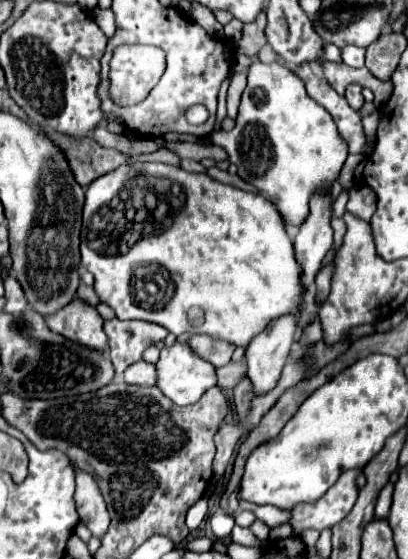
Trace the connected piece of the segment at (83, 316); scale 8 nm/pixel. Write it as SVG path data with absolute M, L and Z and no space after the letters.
M82 299L72 301L72 305L66 305L64 309L60 309L60 313L46 315L46 325L52 331L98 351L106 349L108 345L108 337L102 329L102 323L104 321L98 311Z

